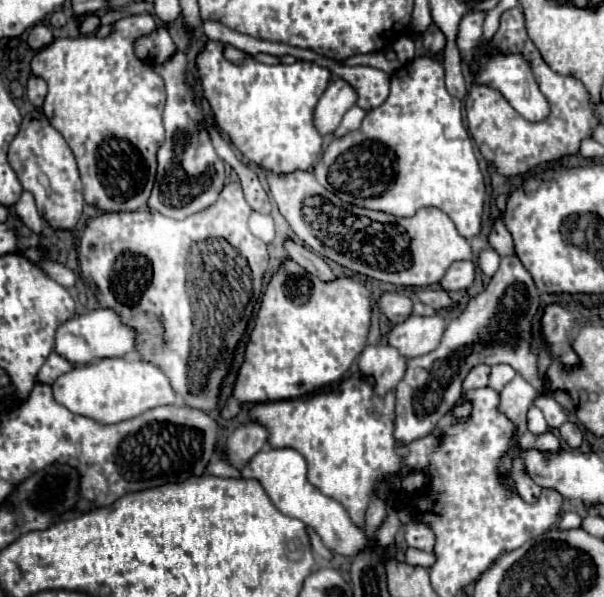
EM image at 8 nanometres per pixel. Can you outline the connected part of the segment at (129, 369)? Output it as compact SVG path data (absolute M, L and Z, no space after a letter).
M127 357L99 359L89 365L75 367L57 379L53 387L53 397L57 403L73 411L75 415L85 415L101 425L113 425L133 419L159 405L171 405L175 393L163 371L151 363L143 363Z

